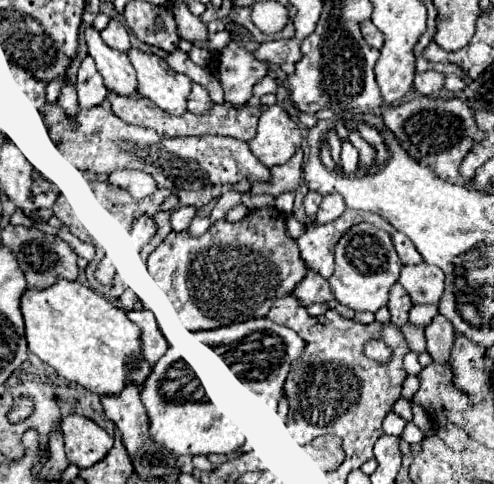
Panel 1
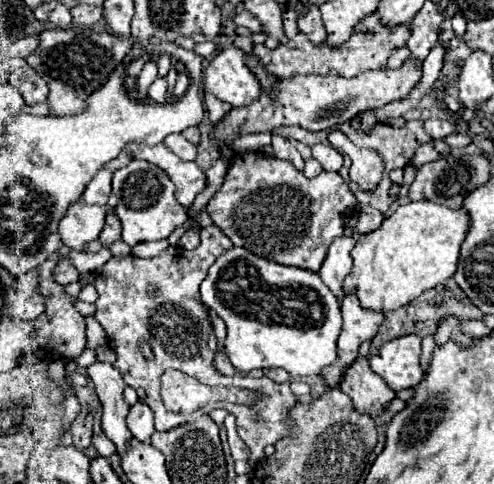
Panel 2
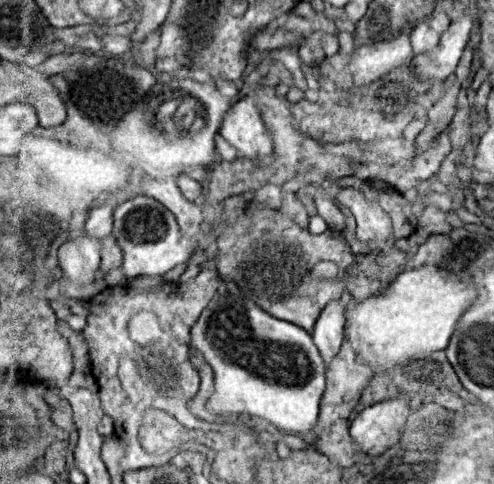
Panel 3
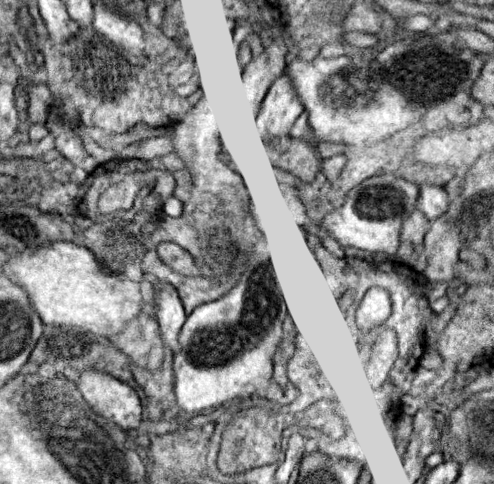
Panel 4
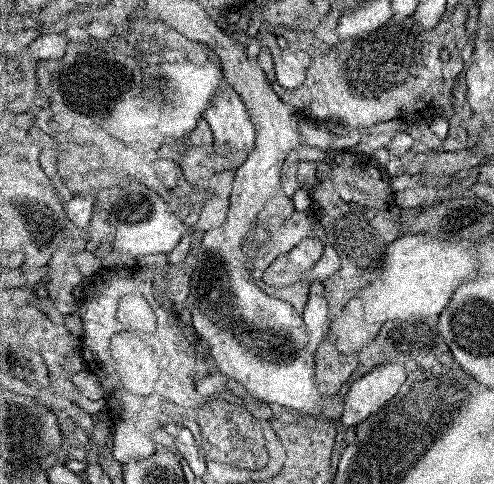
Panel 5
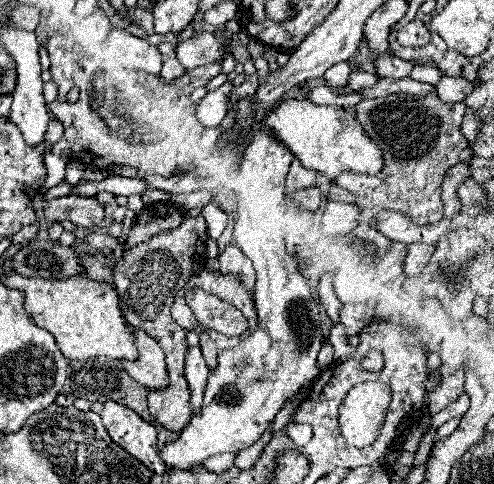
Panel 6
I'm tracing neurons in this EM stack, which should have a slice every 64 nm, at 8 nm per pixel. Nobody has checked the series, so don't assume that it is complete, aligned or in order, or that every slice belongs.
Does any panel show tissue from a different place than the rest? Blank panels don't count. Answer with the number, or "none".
none

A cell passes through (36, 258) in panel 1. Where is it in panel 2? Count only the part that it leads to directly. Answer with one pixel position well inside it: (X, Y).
(447, 181)

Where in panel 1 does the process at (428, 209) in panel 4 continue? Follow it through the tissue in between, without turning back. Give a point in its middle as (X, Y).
(406, 251)

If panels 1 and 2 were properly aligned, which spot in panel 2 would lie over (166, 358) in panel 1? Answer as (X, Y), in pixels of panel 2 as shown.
(316, 282)

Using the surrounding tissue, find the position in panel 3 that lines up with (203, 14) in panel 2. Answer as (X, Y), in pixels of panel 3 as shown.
(229, 59)

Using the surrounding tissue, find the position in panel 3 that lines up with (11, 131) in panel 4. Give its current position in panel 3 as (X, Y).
(485, 156)

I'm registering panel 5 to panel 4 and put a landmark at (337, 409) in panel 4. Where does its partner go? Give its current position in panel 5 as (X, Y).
(142, 404)

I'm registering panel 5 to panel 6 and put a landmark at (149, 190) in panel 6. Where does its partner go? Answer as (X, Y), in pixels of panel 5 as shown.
(364, 144)

